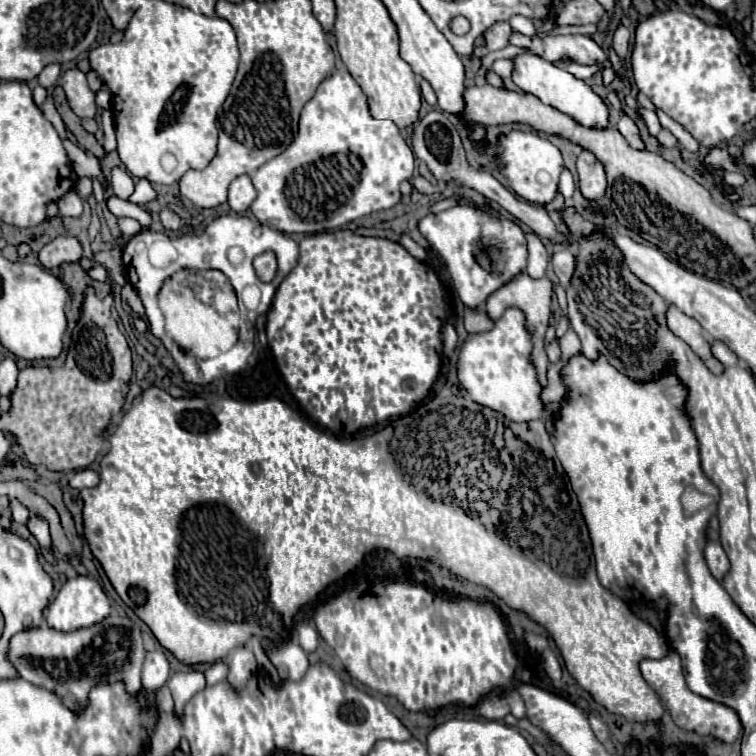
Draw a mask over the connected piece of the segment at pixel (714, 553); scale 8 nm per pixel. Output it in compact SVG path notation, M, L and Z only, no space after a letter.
M708 542L706 548L704 548L704 556L706 556L706 564L708 564L712 576L718 582L722 582L722 578L730 570L730 562L728 562L728 556L726 556L724 548L718 542Z

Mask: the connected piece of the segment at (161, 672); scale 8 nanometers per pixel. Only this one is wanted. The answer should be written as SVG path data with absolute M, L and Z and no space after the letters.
M148 652L142 666L142 686L146 692L156 692L166 684L170 676L170 664L162 652Z

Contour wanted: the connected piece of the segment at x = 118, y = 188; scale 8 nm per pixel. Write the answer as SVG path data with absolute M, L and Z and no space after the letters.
M112 168L112 190L118 198L126 200L132 192L134 192L134 182L130 178L130 174L124 170L124 168Z

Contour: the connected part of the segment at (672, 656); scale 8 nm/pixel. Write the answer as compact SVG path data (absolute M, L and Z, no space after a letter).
M670 650L670 654L662 660L644 660L640 664L640 670L642 670L644 680L658 692L658 696L662 698L668 714L672 716L672 720L682 730L690 730L690 732L696 732L700 736L714 736L716 740L720 740L724 744L732 744L740 736L742 724L738 720L738 714L732 708L726 708L724 704L714 704L712 700L696 696L694 692L688 690L688 686L684 682L684 672L682 672L682 666L680 666L680 658L674 650Z

